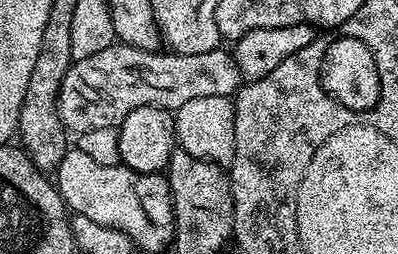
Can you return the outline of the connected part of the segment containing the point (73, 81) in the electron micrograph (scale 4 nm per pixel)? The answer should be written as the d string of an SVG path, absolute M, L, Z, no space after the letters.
M122 42L109 45L103 51L88 56L87 59L71 62L68 74L61 81L61 87L58 89L58 110L61 121L65 123L71 134L88 134L99 128L117 128L132 111L140 106L154 105L161 109L176 111L191 99L207 98L211 95L233 96L241 88L244 78L233 54L229 50L224 50L225 48L219 47L212 51L200 52L199 55L184 55L173 51L152 52L134 48Z

